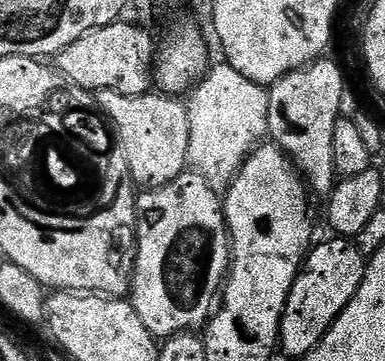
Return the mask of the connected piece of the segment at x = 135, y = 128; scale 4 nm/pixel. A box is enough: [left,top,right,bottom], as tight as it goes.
[95,90,191,189]

